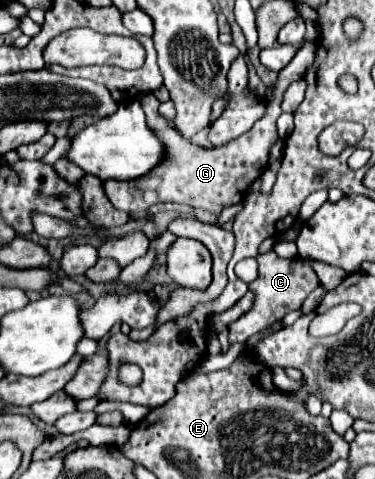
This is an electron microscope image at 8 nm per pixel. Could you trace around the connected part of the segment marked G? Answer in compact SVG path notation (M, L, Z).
M308 42L306 46L302 46L296 52L292 62L284 70L280 70L280 76L276 82L276 96L268 104L266 116L262 116L250 132L242 134L240 138L236 138L220 148L204 150L204 148L190 144L188 140L182 140L182 136L168 124L168 120L158 114L158 106L160 106L158 98L154 94L140 96L138 100L146 112L146 122L150 124L150 128L154 128L154 132L158 132L158 138L162 140L162 144L166 144L166 160L162 160L162 164L158 164L158 168L154 168L154 172L148 172L146 176L140 176L138 180L104 180L104 192L106 192L108 200L118 210L124 210L128 214L144 212L158 202L180 202L180 204L188 204L192 208L204 208L204 210L212 212L214 216L220 216L222 208L240 202L246 196L250 184L256 178L260 178L260 174L266 170L268 150L278 138L276 120L282 112L280 110L282 94L290 82L304 76L306 68L312 64L312 60L314 60L314 42Z

